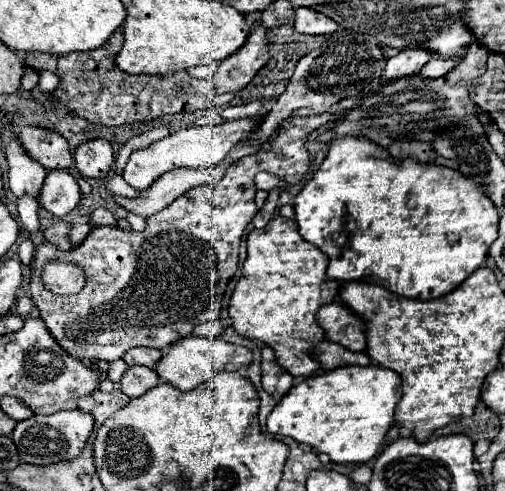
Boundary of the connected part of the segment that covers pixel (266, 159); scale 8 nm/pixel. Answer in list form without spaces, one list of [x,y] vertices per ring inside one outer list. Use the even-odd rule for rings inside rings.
[[[322,113],[312,119],[286,119],[280,125],[278,135],[272,141],[272,149],[268,153],[258,151],[256,155],[234,161],[218,185],[200,185],[186,191],[182,197],[178,197],[176,207],[170,205],[160,213],[148,217],[148,227],[144,231],[120,231],[120,227],[94,227],[88,233],[88,237],[70,251],[60,251],[52,243],[36,247],[30,295],[54,339],[58,339],[58,343],[66,351],[70,351],[70,355],[78,355],[78,359],[82,361],[116,361],[122,359],[122,355],[132,347],[164,349],[176,339],[188,335],[192,327],[200,323],[198,319],[216,319],[222,309],[220,303],[226,285],[238,269],[238,249],[244,229],[250,225],[252,217],[258,211],[254,205],[254,175],[260,171],[268,171],[278,173],[278,177],[290,185],[298,183],[308,171],[308,133],[312,133],[320,125],[330,123],[332,117],[334,113]],[[48,261],[76,261],[86,277],[84,289],[78,295],[54,295],[52,291],[48,291],[42,283],[42,271]]]

